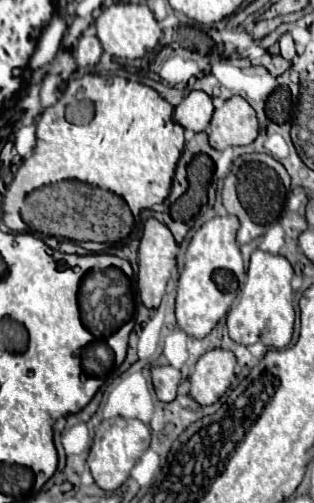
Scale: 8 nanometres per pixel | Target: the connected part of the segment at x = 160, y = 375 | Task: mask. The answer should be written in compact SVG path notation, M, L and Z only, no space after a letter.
M165 365L165 367L153 367L151 369L151 379L153 379L153 389L157 393L157 399L161 401L173 401L177 393L177 385L181 381L181 371Z

